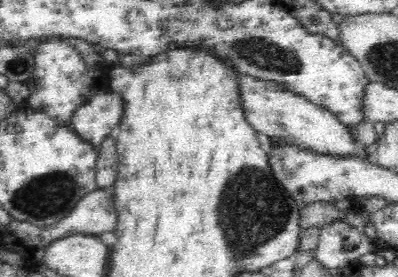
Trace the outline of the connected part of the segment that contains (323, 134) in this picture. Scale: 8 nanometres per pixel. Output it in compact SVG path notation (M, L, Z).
M238 75L234 80L236 97L245 119L262 139L307 145L310 149L324 153L365 153L364 148L354 150L351 132L330 111L286 90L281 83L252 75Z

